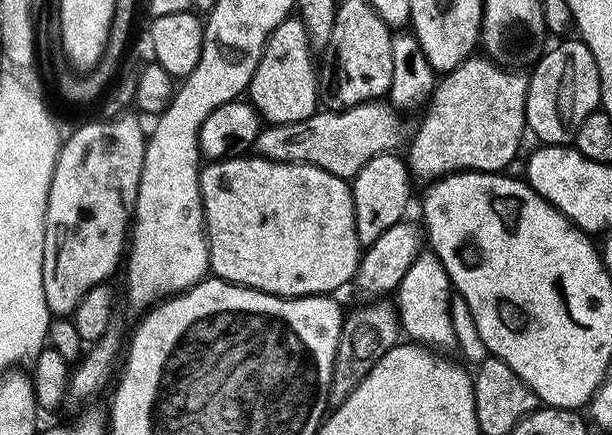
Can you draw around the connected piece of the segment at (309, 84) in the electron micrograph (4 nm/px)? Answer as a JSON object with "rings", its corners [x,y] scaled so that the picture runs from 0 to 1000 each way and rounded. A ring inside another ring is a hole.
{"rings":[[[490,39],[466,44],[433,97],[417,175],[410,175],[404,200],[405,232],[420,251],[422,264],[435,283],[453,287],[482,285],[498,278],[521,253],[518,198],[521,207],[521,152],[511,145],[515,117],[505,99],[505,76]]]}

